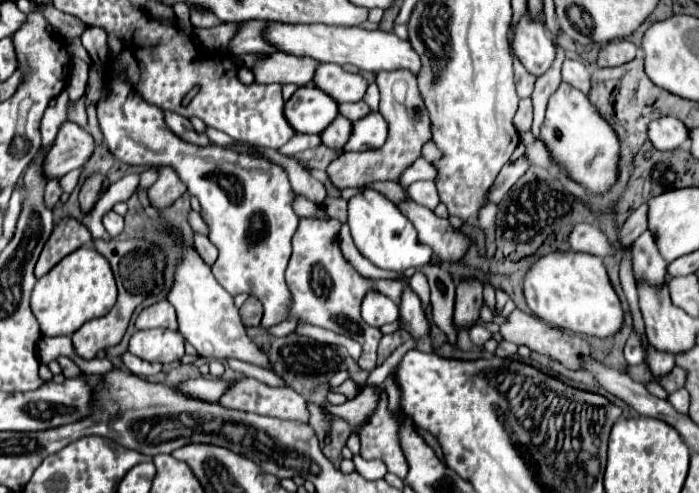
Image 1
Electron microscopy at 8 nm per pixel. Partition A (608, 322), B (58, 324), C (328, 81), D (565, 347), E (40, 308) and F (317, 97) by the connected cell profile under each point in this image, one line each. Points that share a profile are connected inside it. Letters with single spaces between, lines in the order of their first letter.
A
B E
C
D
F

